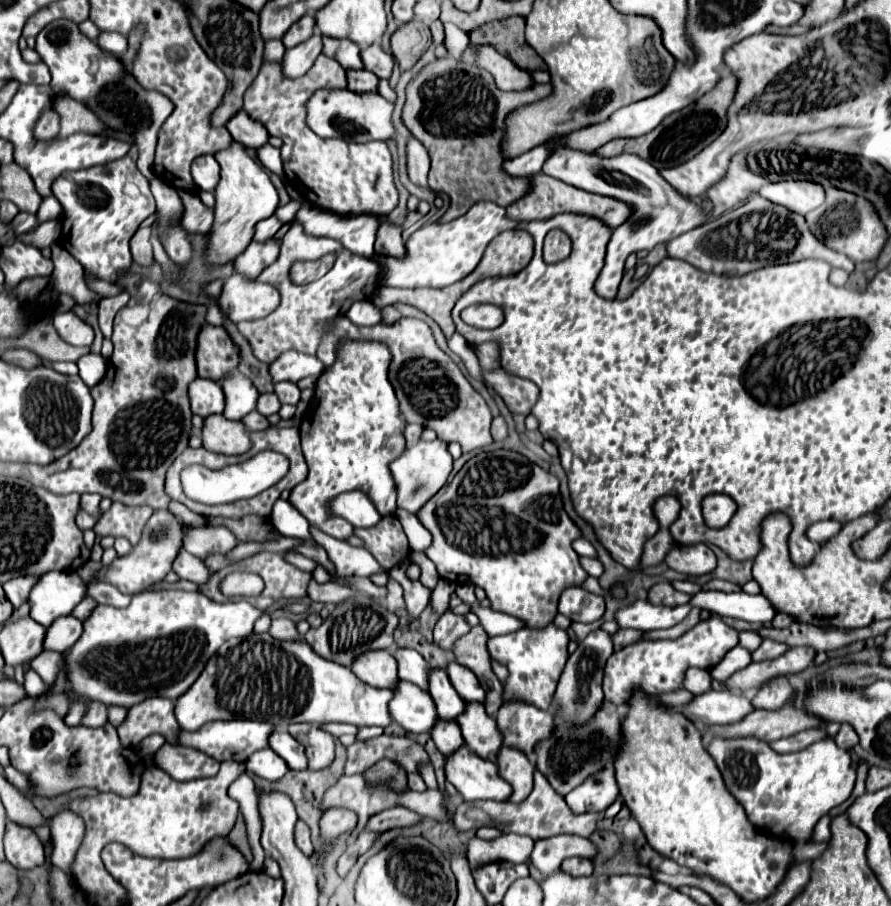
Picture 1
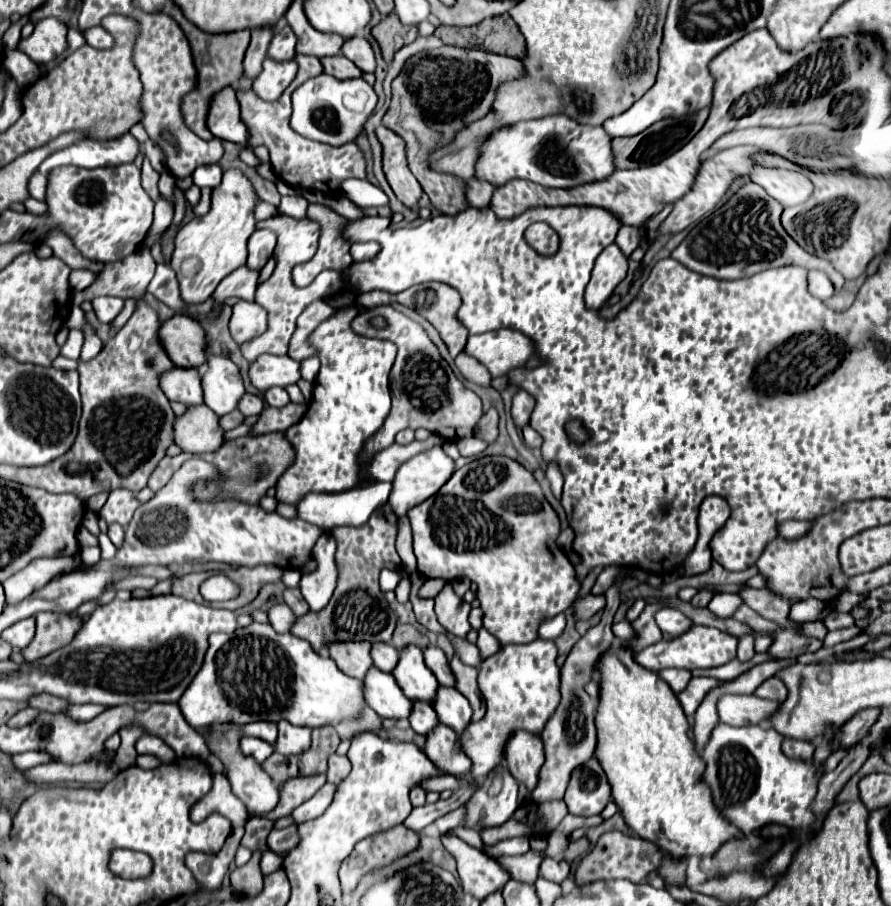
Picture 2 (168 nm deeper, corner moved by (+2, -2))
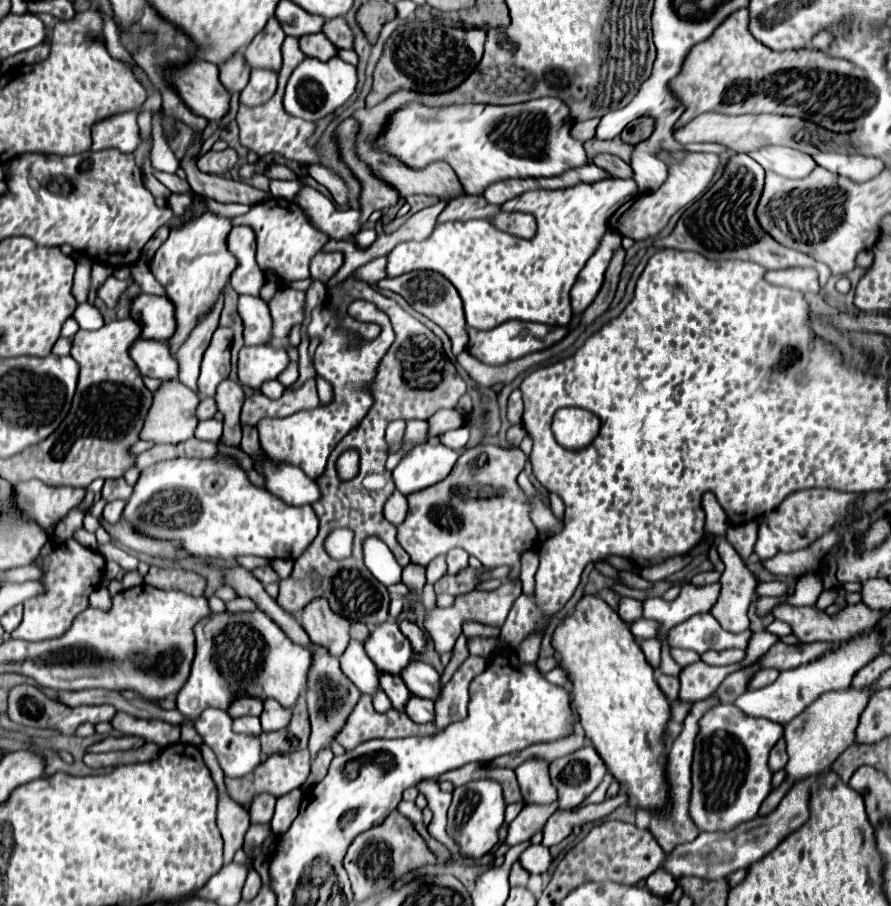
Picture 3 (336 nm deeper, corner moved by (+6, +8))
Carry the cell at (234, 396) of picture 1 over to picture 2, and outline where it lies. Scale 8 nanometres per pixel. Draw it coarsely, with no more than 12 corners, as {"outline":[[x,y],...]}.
{"outline":[[210,354],[204,404],[218,416],[236,410],[242,376],[230,358]]}

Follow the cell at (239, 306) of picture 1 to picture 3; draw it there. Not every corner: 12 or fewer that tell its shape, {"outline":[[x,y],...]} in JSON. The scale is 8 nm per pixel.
{"outline":[[240,296],[236,310],[246,346],[266,344],[272,334],[268,304]]}

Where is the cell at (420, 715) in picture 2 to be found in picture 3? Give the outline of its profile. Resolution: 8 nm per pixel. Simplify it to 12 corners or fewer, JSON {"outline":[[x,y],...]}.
{"outline":[[380,674],[380,686],[396,710],[404,710],[412,692],[400,676]]}

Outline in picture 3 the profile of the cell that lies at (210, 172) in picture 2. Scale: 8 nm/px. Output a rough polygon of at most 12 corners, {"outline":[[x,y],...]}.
{"outline":[[233,148],[209,151],[198,160],[208,174],[222,174],[236,166],[239,157]]}

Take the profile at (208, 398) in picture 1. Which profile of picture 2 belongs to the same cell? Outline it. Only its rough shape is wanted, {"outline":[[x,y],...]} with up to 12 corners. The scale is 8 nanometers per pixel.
{"outline":[[174,366],[160,390],[186,406],[204,402],[198,368]]}

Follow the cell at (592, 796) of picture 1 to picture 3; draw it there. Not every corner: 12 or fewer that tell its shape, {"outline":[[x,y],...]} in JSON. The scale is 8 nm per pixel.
{"outline":[[588,742],[550,762],[560,808],[580,806],[607,768]]}

